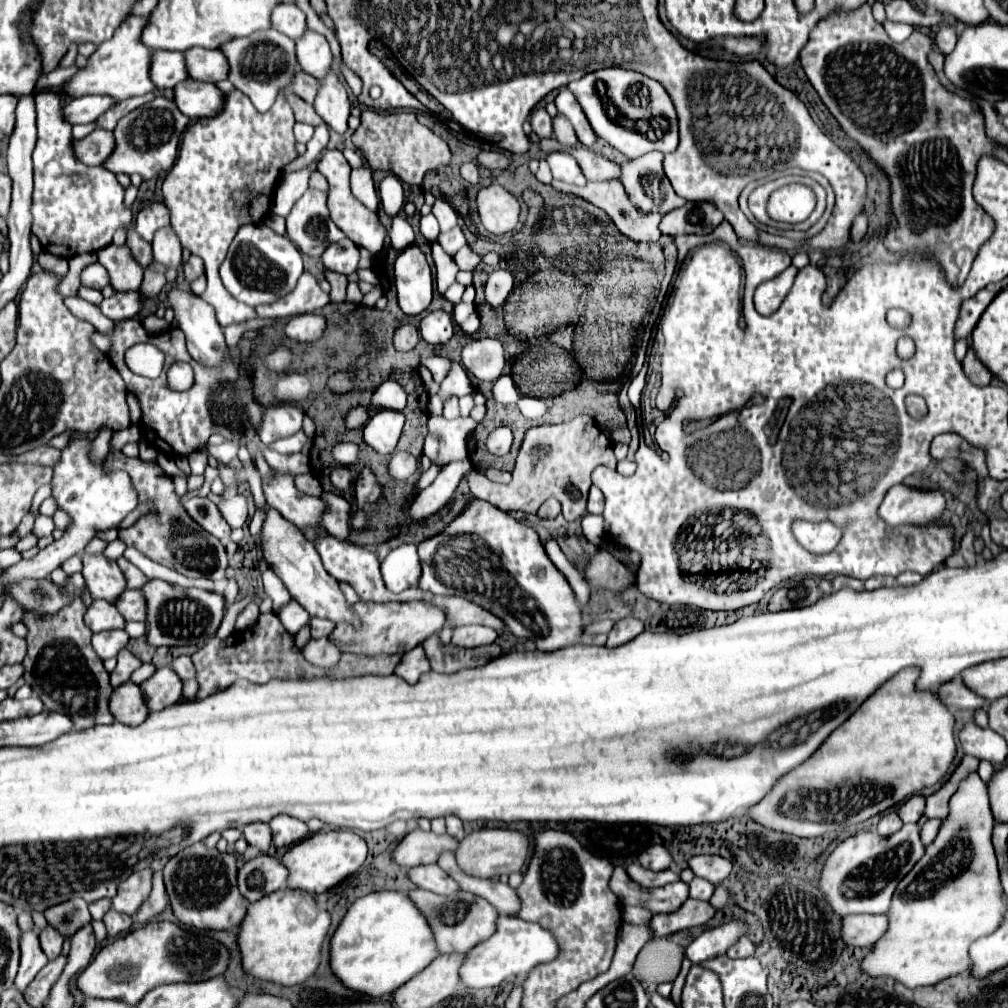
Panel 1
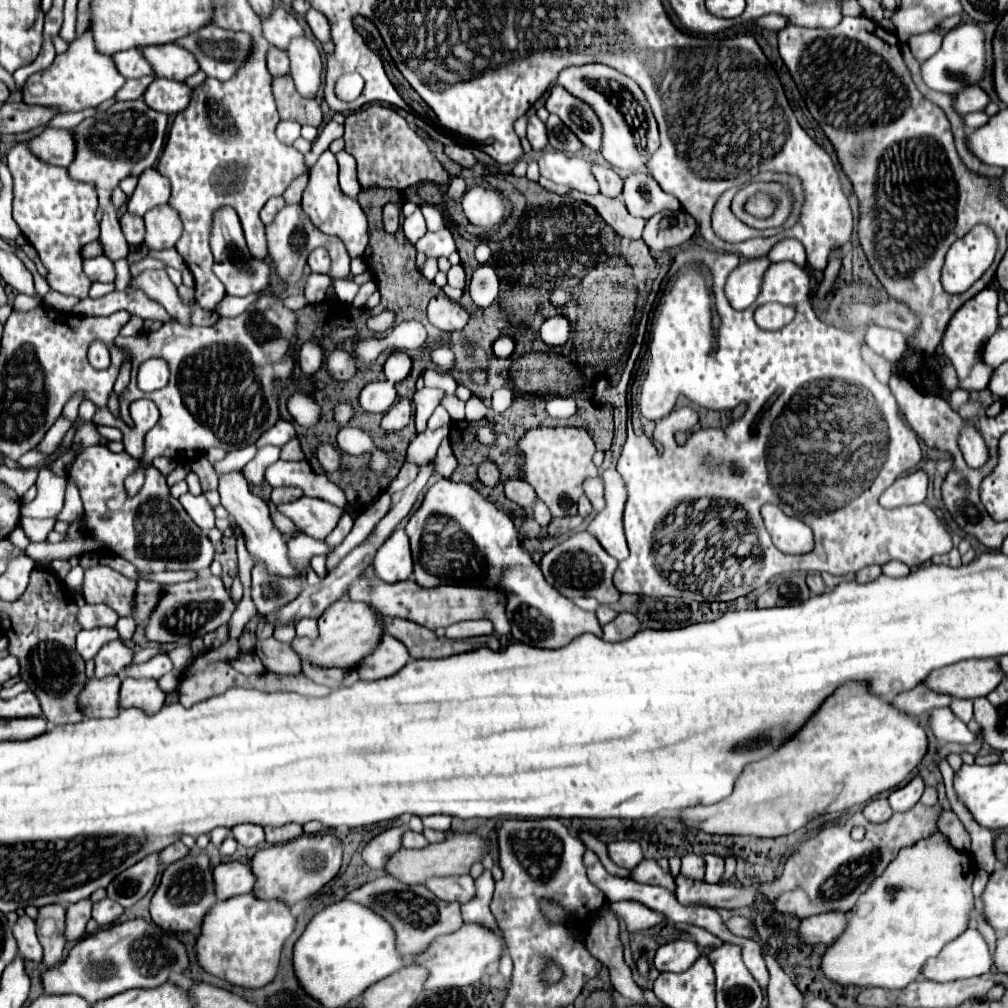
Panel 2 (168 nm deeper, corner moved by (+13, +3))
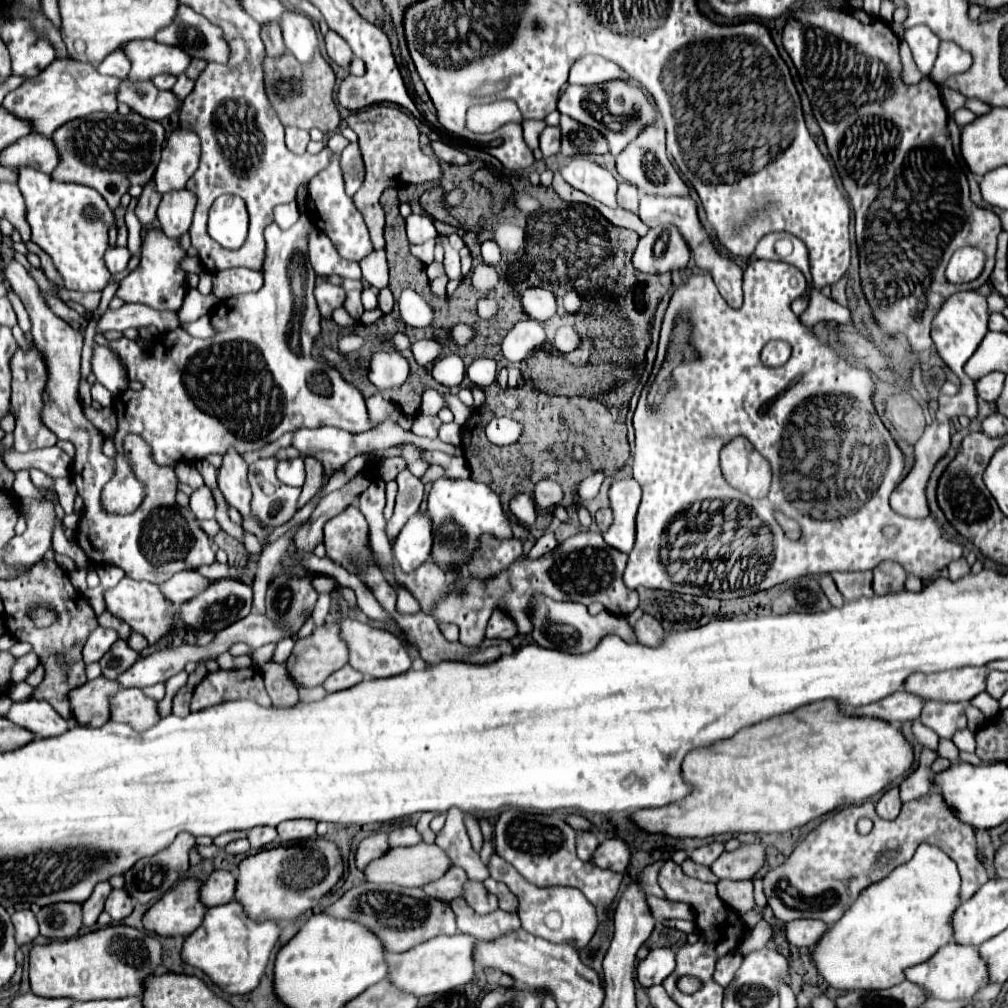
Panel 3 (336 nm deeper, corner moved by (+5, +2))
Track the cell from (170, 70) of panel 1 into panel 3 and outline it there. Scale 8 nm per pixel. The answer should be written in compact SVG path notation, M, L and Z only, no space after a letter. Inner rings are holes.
M121 50L111 52L101 64L95 66L99 74L107 74L107 76L117 76L117 78L125 78L129 74L131 64L127 62L127 56Z

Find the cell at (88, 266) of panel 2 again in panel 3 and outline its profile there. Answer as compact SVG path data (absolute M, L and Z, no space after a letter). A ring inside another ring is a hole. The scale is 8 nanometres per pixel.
M115 246L115 248L107 248L105 252L105 264L109 268L109 272L123 272L127 268L131 260L131 252L123 246Z

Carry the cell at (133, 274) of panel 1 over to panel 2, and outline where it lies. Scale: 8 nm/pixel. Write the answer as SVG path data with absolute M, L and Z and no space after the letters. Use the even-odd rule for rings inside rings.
M143 99L135 101L121 101L113 103L107 111L95 113L93 117L83 119L75 129L75 141L77 141L77 155L75 163L69 165L71 177L77 181L93 181L99 193L99 205L103 207L105 215L101 219L101 247L103 255L111 259L113 263L119 259L125 259L129 255L129 245L119 229L119 215L113 209L109 197L111 191L117 187L117 183L129 175L141 175L145 169L153 167L163 151L165 135L167 135L167 123L169 117L165 113L159 113L155 109L149 109L149 105Z

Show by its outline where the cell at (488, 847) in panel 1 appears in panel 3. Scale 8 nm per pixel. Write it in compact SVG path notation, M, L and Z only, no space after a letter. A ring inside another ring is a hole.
M421 842L409 848L389 848L387 854L371 860L365 866L363 874L365 874L365 880L373 884L397 884L397 886L413 888L413 886L425 886L441 878L449 866L451 866L451 860L447 858L447 854L443 854L443 850L439 850L439 846Z

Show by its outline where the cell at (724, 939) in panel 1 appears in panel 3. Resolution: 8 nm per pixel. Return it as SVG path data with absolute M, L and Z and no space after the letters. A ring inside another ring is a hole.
M655 948L637 964L637 982L645 988L661 984L675 970L675 952L671 948Z

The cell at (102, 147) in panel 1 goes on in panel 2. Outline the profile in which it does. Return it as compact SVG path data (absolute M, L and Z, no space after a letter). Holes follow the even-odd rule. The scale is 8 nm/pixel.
M47 127L35 139L29 141L31 151L43 161L59 167L69 167L75 159L75 135L67 129Z

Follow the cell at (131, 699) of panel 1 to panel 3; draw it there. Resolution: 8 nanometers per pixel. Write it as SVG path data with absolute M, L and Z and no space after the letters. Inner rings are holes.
M103 676L71 690L69 704L73 718L83 726L103 726L109 720L109 698L119 690L115 680Z

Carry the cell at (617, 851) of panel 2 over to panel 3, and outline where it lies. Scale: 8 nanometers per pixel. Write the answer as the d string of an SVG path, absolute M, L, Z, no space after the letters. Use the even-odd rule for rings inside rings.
M619 838L603 840L597 846L597 850L591 858L591 864L599 866L599 868L609 868L613 872L625 872L627 864L629 864L629 848Z

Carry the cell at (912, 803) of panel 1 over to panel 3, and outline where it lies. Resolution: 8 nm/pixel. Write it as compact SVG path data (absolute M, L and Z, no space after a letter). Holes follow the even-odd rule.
M923 748L921 756L919 756L919 766L901 782L901 800L909 802L915 798L925 796L931 790L931 764L937 758L937 752L931 748Z

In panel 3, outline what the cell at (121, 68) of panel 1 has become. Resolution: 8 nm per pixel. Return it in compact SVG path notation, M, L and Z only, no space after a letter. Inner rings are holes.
M57 58L41 74L25 80L19 88L7 94L7 98L3 100L3 108L15 114L17 118L29 122L33 132L41 136L51 136L59 126L63 126L69 120L87 116L91 112L115 112L115 88L119 86L119 82L119 78L101 76L89 62Z

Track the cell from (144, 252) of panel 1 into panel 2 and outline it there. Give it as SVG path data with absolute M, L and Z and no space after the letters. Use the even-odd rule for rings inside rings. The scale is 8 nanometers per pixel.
M123 213L119 217L123 235L127 239L127 243L131 247L139 247L143 243L143 235L145 235L145 227L143 227L143 219L141 217L129 217L129 213Z

